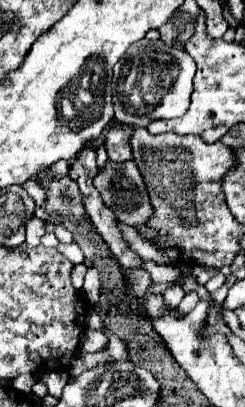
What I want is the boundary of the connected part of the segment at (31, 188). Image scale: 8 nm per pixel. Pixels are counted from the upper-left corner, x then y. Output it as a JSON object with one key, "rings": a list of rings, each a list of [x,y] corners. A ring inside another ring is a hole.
{"rings":[[[36,176],[30,182],[24,182],[24,188],[36,200],[36,206],[42,206],[46,202],[46,190],[36,182]]]}

